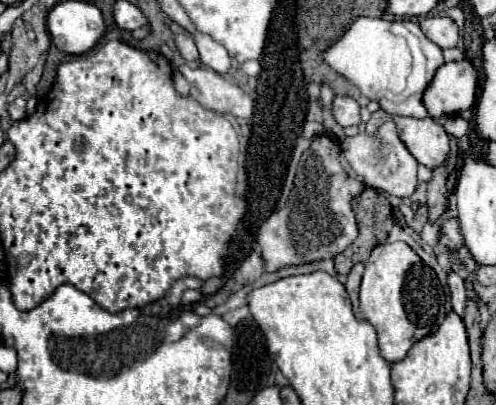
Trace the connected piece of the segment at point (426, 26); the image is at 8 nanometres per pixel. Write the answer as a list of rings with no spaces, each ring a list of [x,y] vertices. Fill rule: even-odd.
[[[432,16],[420,22],[422,32],[426,32],[426,36],[430,36],[430,40],[434,40],[434,44],[438,44],[440,48],[454,48],[460,40],[458,36],[458,26],[446,18],[446,16]]]

